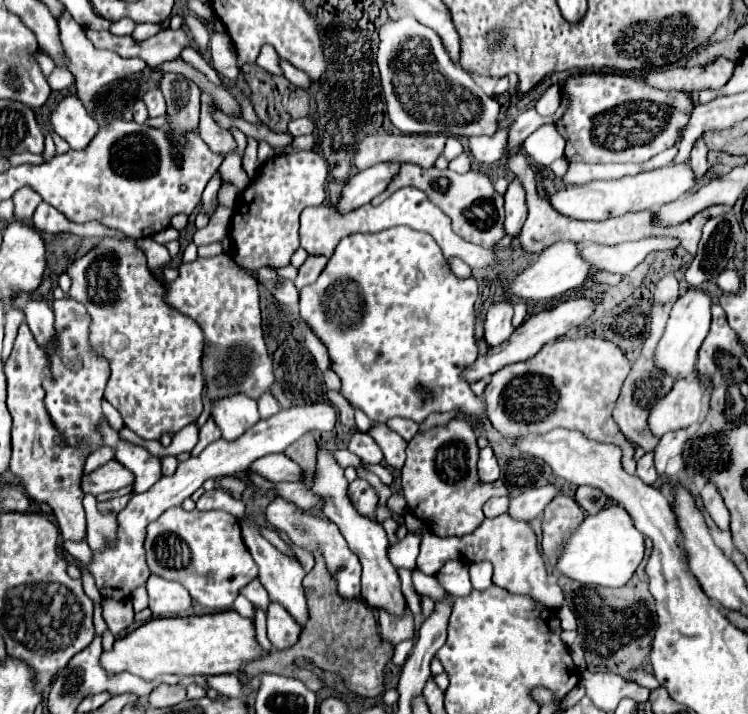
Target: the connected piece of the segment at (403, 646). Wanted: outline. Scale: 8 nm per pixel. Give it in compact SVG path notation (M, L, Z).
M410 638L410 640L404 640L404 642L400 642L400 644L396 646L396 650L394 650L392 662L394 662L394 664L398 664L398 666L402 666L402 664L406 662L406 658L408 658L408 654L410 654L412 646L414 646L414 640L412 640L412 638Z

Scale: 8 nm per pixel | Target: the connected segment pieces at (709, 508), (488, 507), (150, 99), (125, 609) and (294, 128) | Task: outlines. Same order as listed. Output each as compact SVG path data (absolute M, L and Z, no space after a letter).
M708 482L708 484L702 488L700 496L702 496L702 502L704 502L706 512L708 512L708 514L712 516L712 520L718 524L718 528L728 530L730 514L728 514L728 508L726 508L726 504L724 504L718 488L712 486L712 482Z
M490 498L486 504L484 504L484 516L486 518L496 518L500 514L504 514L508 510L508 498Z
M158 88L156 90L150 90L144 96L144 104L148 106L150 118L156 118L156 116L164 116L166 114L166 102L164 102L164 96L162 96L162 92Z
M102 600L102 608L104 608L104 620L116 638L134 622L134 610L130 600L124 602Z
M298 118L298 120L292 120L292 122L288 124L288 132L290 132L292 136L312 134L312 132L314 132L314 124L312 124L312 120L308 120L308 118Z

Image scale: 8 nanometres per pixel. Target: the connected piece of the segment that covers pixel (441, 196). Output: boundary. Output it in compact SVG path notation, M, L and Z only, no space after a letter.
M402 164L400 174L390 182L390 186L386 188L386 192L382 192L380 196L374 198L374 204L384 202L388 196L392 196L396 190L404 188L404 186L416 186L418 190L426 192L428 198L442 208L444 214L450 216L452 220L452 228L458 236L462 236L464 240L472 242L472 244L480 244L484 248L496 248L496 244L506 236L504 234L504 224L502 224L502 210L504 210L504 202L502 196L494 190L490 178L486 174L472 174L474 170L470 170L470 174L456 174L450 168L446 170L438 170L436 166L432 168L420 168L416 164Z

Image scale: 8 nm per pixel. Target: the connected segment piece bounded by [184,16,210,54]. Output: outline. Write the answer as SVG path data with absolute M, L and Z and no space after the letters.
M188 16L184 22L186 22L188 30L190 30L190 36L192 36L192 40L194 40L198 52L204 54L206 48L208 48L208 42L210 42L210 30L208 30L206 24L202 24L196 16Z

